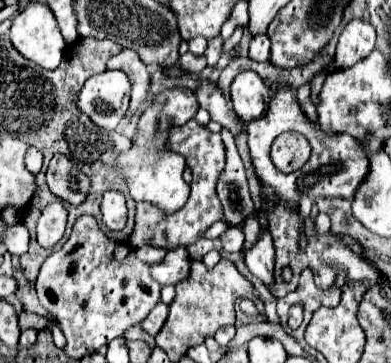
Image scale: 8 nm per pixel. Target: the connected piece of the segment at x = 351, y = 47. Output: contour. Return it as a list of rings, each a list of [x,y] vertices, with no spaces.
[[[351,19],[339,35],[335,63],[339,69],[351,67],[375,49],[375,29],[367,19]]]

